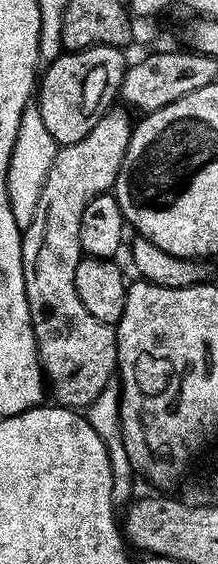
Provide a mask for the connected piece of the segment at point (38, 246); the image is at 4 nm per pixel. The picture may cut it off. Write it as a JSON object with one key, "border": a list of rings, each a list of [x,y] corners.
{"border":[[[110,109],[83,137],[83,141],[64,144],[58,150],[55,161],[43,181],[43,189],[39,193],[39,205],[35,205],[35,221],[24,228],[21,237],[23,249],[23,281],[27,293],[27,305],[31,313],[31,325],[37,342],[37,352],[41,358],[41,369],[45,372],[45,382],[52,402],[58,407],[86,409],[105,391],[109,378],[114,378],[117,370],[116,333],[107,323],[95,321],[91,313],[79,301],[79,293],[75,293],[75,265],[83,257],[79,245],[79,217],[83,217],[83,209],[87,209],[87,201],[95,201],[95,197],[112,192],[119,169],[123,165],[123,157],[127,153],[127,145],[133,136],[134,120],[129,120],[130,112],[125,109]]]}

